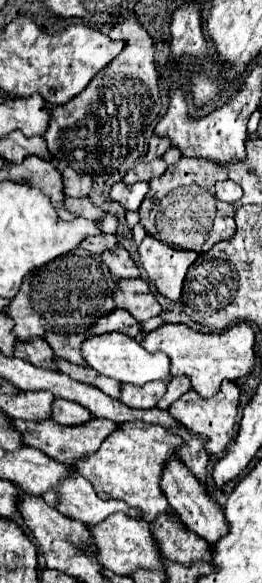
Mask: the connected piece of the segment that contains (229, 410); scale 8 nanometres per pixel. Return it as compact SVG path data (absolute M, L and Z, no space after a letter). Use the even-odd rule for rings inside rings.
M223 380L219 392L211 398L201 398L195 390L189 390L177 402L171 404L169 414L181 426L185 426L189 432L207 436L209 442L205 444L205 450L209 454L221 454L229 446L229 442L233 440L233 434L235 434L235 418L237 418L237 412L239 412L239 398L241 398L241 392L239 392L237 384L233 384L229 380Z

